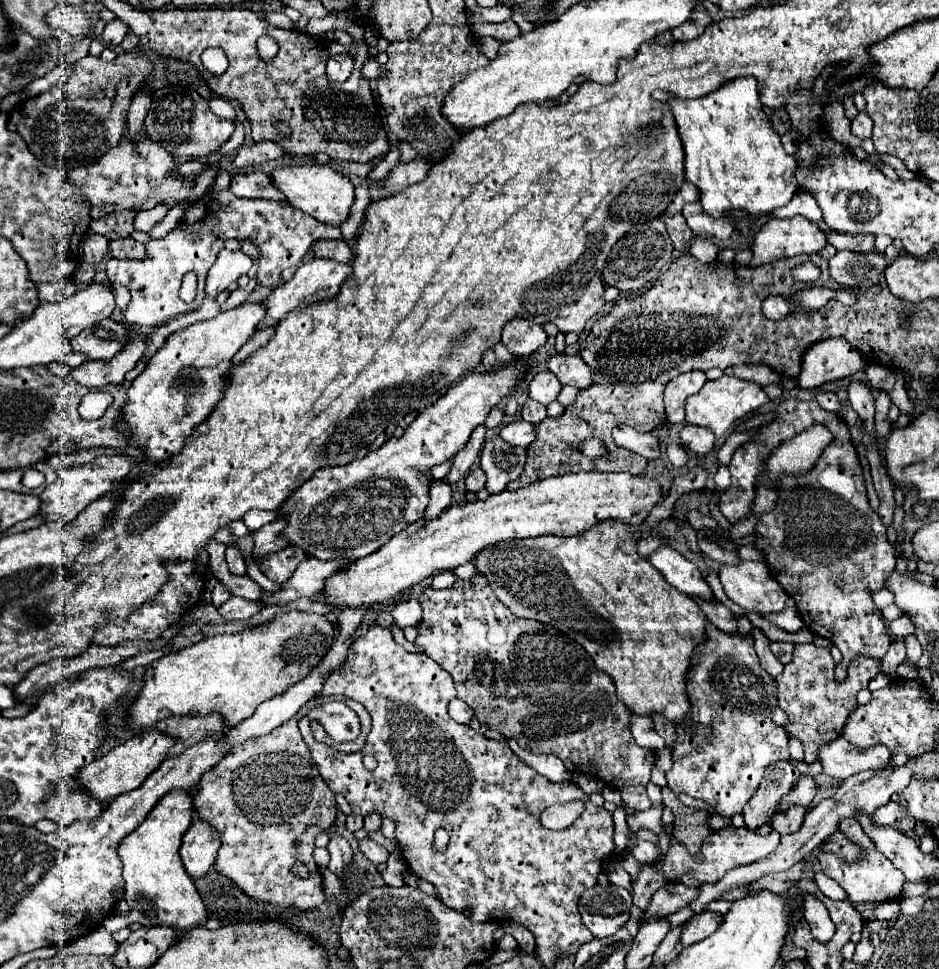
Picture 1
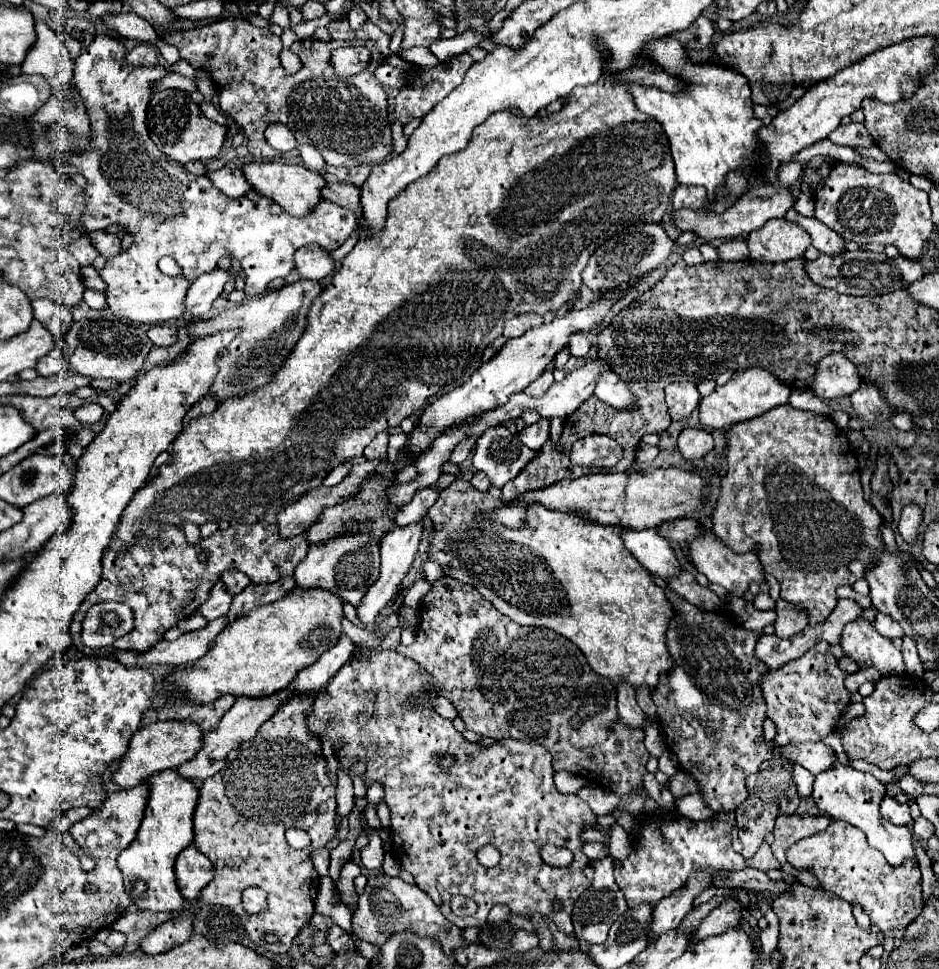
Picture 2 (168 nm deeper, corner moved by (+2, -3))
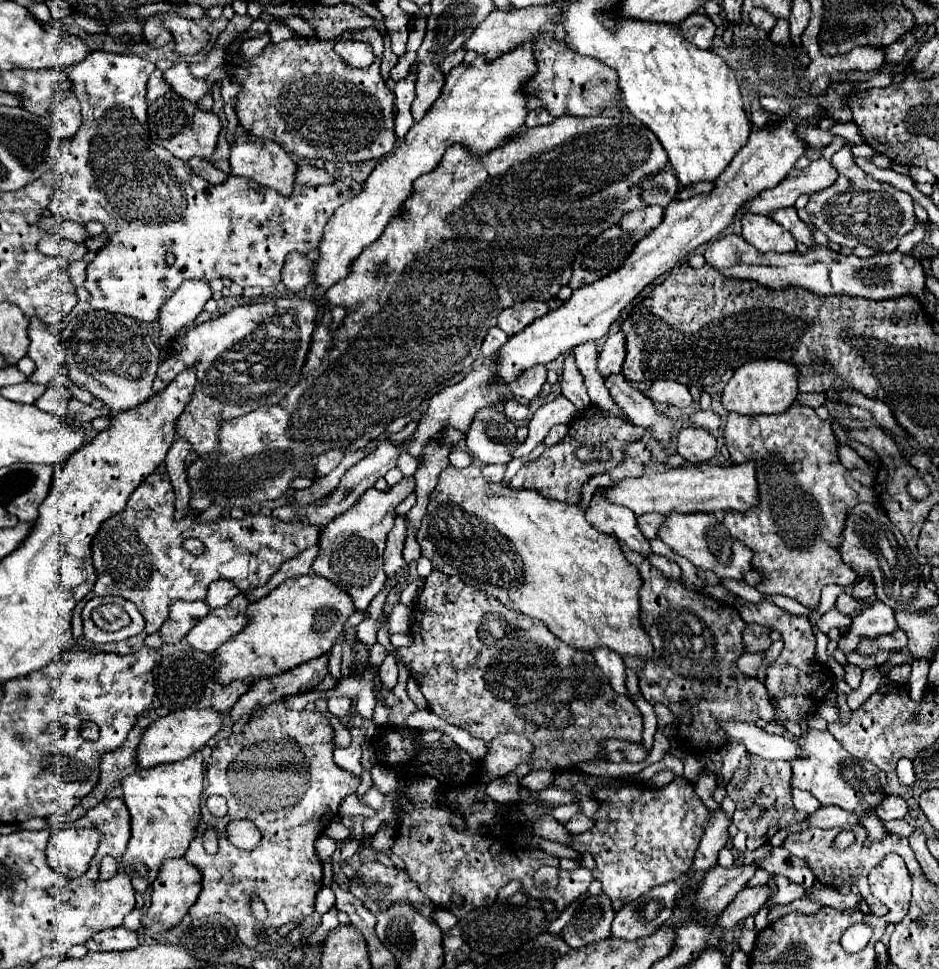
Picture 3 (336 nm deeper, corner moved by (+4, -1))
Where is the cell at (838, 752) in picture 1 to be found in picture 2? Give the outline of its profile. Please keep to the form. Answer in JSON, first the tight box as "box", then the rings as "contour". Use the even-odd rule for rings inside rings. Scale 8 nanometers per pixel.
{"box":[773,742,835,774],"contour":[[[803,742],[797,746],[781,746],[781,748],[773,748],[773,754],[781,754],[789,762],[803,766],[811,774],[825,772],[835,762],[833,748],[825,746],[823,742]]]}

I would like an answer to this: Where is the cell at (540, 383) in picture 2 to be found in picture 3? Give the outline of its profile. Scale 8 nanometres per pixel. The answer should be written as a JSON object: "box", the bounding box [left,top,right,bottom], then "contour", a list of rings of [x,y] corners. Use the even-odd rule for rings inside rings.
{"box":[509,366,547,400],"contour":[[[535,366],[535,368],[523,372],[515,382],[511,382],[509,388],[511,388],[515,398],[533,400],[535,396],[539,396],[545,380],[547,380],[547,368],[545,366]]]}

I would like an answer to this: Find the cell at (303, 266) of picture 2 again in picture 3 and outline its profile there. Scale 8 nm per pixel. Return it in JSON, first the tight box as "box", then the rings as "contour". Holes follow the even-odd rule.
{"box":[281,252,313,292],"contour":[[[291,252],[287,254],[281,278],[291,292],[301,292],[309,282],[313,282],[313,262],[301,252]]]}

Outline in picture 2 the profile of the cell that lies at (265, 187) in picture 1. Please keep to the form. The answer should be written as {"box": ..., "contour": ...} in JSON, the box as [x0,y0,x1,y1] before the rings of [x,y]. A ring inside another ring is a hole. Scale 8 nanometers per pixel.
{"box":[207,168,251,198],"contour":[[[221,168],[221,170],[207,172],[207,176],[211,184],[219,188],[223,194],[227,194],[229,198],[239,198],[241,194],[245,194],[245,190],[251,190],[239,168]]]}

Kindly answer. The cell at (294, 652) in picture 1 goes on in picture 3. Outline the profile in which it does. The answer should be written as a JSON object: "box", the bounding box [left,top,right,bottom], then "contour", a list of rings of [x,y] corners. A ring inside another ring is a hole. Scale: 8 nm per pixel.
{"box":[213,574,355,684],"contour":[[[315,574],[289,578],[267,598],[253,602],[251,608],[247,608],[247,616],[251,616],[247,628],[213,652],[215,678],[219,684],[229,684],[231,680],[279,676],[319,658],[331,650],[353,612],[355,608],[347,592],[335,588],[329,580]]]}

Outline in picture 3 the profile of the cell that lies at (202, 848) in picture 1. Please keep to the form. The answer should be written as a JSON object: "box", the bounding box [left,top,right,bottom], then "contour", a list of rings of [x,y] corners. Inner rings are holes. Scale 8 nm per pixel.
{"box":[143,858,201,936],"contour":[[[171,858],[165,860],[161,866],[161,872],[157,880],[153,882],[153,894],[151,894],[151,906],[147,910],[147,916],[143,920],[143,926],[151,936],[159,934],[161,930],[167,930],[171,926],[181,924],[181,918],[187,914],[187,910],[195,904],[197,896],[201,892],[201,872],[193,864],[189,864],[185,858]]]}

